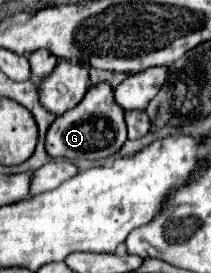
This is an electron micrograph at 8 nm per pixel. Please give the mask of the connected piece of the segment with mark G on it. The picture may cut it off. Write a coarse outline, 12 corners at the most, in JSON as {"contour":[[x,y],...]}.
{"contour":[[109,83],[59,115],[45,149],[105,159],[127,139]]}

